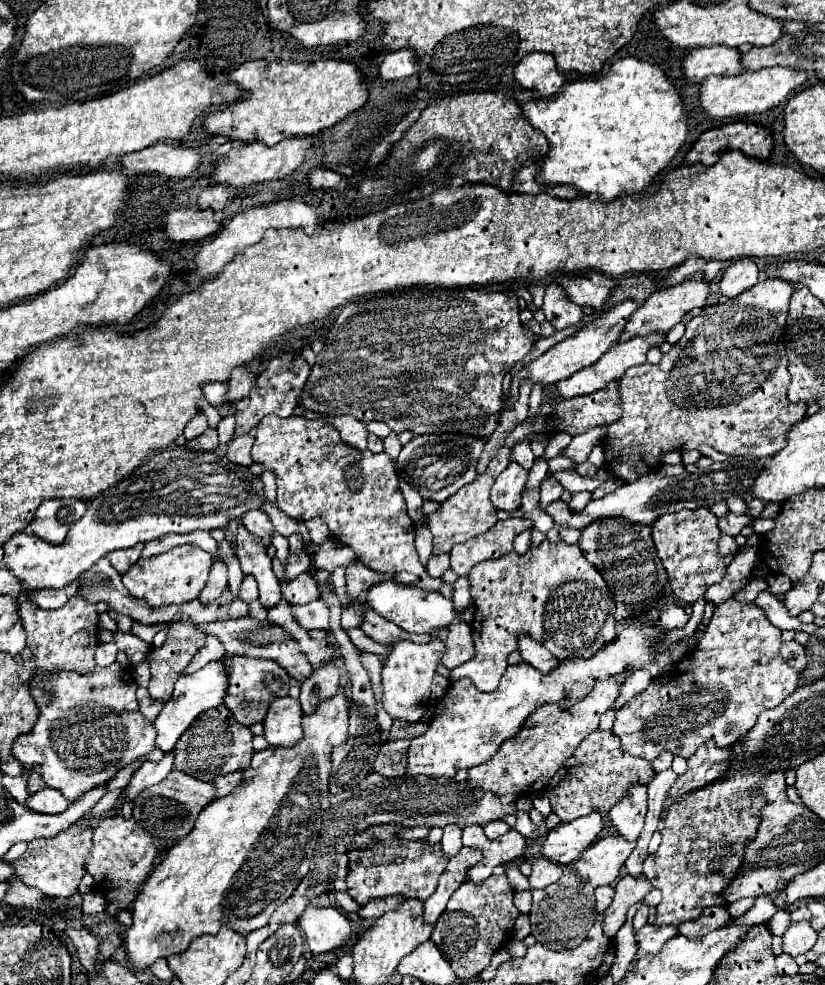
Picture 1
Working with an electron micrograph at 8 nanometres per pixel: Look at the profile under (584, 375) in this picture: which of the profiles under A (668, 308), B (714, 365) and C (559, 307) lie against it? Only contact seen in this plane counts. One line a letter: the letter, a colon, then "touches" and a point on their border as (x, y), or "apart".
A: touches (640, 336)
B: touches (630, 368)
C: apart

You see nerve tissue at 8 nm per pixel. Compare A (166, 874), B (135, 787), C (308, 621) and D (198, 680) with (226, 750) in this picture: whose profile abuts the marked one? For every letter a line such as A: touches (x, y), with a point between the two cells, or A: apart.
A: touches (250, 762)
B: touches (173, 759)
C: apart
D: touches (191, 722)

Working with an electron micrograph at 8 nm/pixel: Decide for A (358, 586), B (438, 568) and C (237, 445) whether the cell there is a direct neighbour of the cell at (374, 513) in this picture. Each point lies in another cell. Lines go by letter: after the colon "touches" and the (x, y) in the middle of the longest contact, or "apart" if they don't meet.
A: touches (374, 569)
B: touches (429, 573)
C: touches (250, 450)

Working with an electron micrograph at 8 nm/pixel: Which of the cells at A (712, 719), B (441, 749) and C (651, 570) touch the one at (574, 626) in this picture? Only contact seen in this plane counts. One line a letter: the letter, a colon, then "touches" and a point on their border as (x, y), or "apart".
A: apart
B: touches (475, 685)
C: touches (604, 580)

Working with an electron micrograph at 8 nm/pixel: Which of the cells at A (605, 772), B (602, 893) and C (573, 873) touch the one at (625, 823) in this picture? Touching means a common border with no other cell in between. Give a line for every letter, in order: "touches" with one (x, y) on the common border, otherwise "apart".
A: touches (626, 795)
B: apart
C: touches (624, 838)

